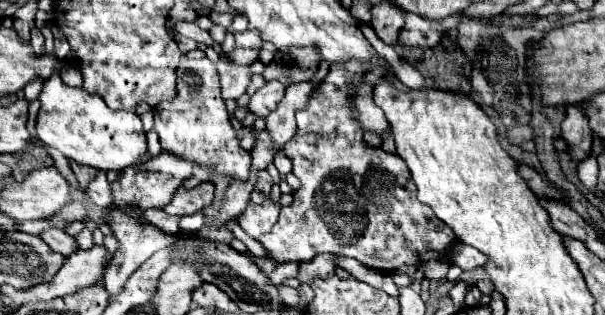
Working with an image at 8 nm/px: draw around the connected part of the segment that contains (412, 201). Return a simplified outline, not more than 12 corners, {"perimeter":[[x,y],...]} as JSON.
{"perimeter":[[331,66],[283,146],[301,186],[257,240],[391,272],[455,234],[369,146]]}

